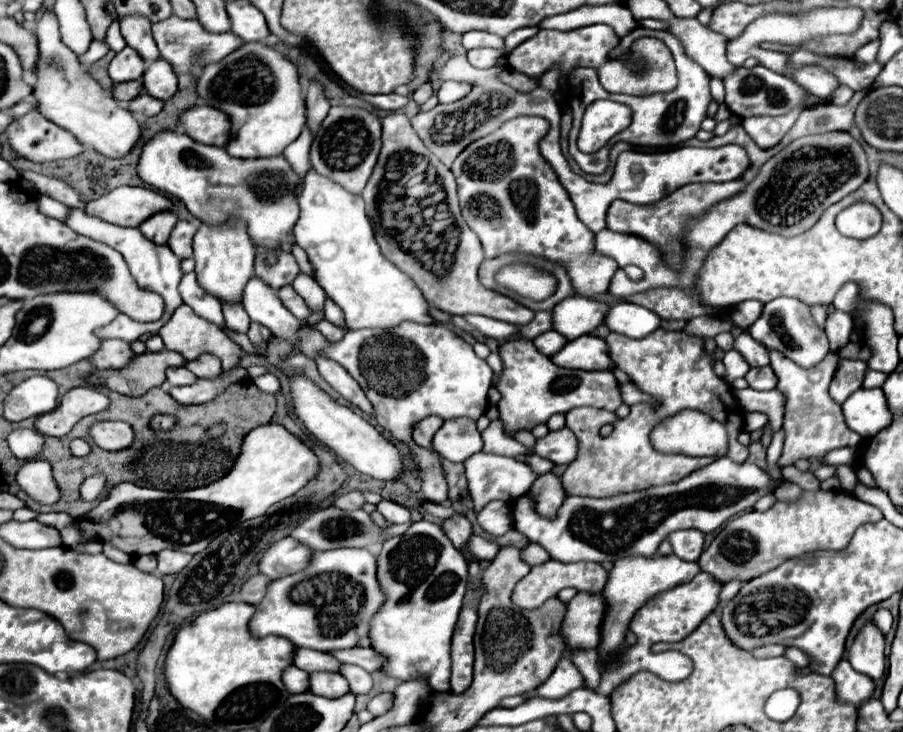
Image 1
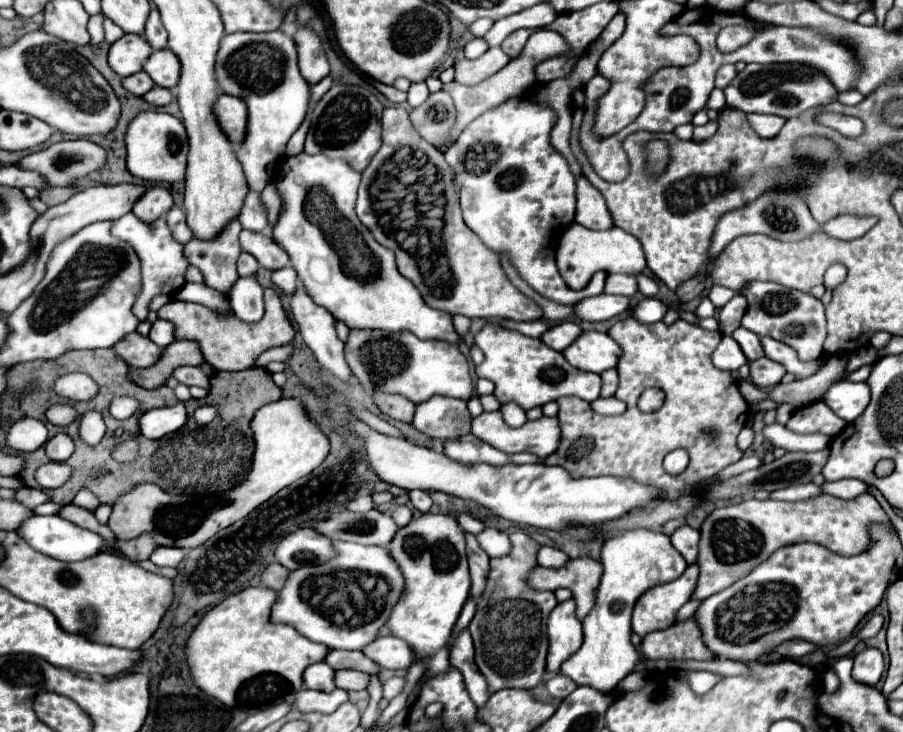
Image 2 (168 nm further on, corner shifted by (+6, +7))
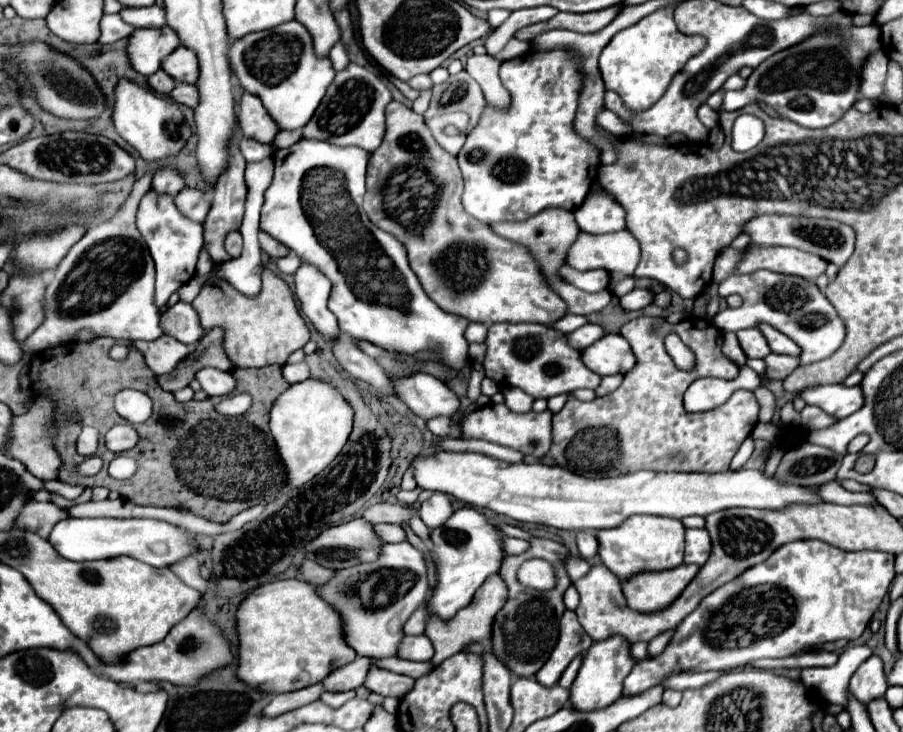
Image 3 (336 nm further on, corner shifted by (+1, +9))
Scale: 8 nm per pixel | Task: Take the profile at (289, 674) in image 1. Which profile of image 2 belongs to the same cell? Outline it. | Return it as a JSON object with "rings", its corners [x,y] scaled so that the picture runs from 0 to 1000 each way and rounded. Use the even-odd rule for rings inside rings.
{"rings":[[[349,906],[344,911],[338,914],[338,939],[342,941],[351,941],[351,944],[360,944],[367,947],[371,939],[371,914],[362,906]]]}

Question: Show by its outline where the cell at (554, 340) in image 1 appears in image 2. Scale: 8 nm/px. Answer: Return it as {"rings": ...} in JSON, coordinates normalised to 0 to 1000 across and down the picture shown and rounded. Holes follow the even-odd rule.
{"rings":[[[621,439],[621,441],[612,444],[599,460],[599,466],[604,471],[610,471],[610,477],[615,477],[615,480],[626,480],[643,455],[646,455],[646,449],[637,439]]]}

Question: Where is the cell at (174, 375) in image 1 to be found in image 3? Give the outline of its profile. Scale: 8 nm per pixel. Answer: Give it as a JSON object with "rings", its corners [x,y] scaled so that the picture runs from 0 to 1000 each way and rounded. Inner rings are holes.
{"rings":[[[228,501],[228,504],[219,507],[217,520],[221,523],[221,529],[233,542],[235,540],[252,540],[261,529],[261,520],[257,518],[257,512],[252,507],[239,507],[235,501]]]}

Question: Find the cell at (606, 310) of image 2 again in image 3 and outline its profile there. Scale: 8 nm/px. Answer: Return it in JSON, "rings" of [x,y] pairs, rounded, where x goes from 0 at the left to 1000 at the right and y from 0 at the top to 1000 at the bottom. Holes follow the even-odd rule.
{"rings":[[[702,395],[702,398],[698,398],[695,403],[687,406],[687,408],[684,408],[684,417],[687,417],[689,422],[693,422],[693,425],[704,425],[704,422],[711,422],[711,419],[720,417],[722,408],[724,408],[722,398],[718,398],[718,395]]]}

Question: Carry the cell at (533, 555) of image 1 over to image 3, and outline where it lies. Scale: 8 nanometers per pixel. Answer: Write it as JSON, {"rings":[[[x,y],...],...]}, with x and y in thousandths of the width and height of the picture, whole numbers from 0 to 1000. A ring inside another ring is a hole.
{"rings":[[[631,758],[631,761],[627,761],[625,775],[627,775],[627,780],[629,780],[631,791],[633,791],[633,794],[638,794],[638,791],[642,791],[645,786],[649,786],[649,783],[651,783],[653,769],[651,769],[649,764],[645,764],[645,761],[636,761],[636,758]]]}

